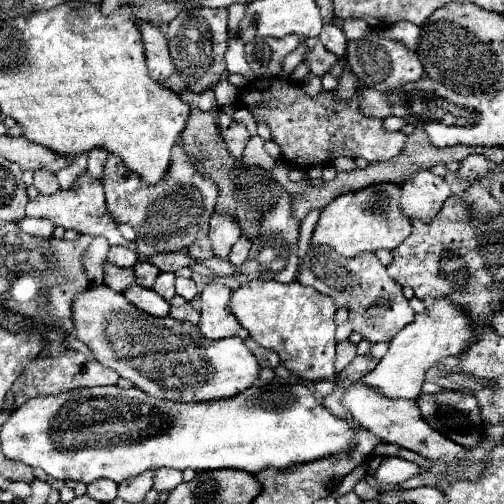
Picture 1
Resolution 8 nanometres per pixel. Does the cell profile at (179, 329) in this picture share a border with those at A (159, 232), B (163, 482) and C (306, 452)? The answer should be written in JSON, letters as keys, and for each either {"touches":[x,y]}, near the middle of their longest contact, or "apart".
{"A":"apart","B":"apart","C":{"touches":[190,402]}}

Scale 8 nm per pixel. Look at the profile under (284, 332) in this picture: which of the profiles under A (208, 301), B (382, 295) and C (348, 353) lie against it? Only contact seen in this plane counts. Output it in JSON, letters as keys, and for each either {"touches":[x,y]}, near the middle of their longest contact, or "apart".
{"A":{"touches":[236,317]},"B":{"touches":[318,291]},"C":{"touches":[334,360]}}

